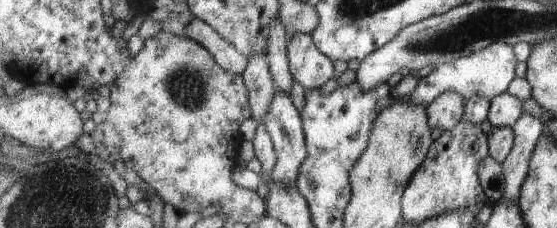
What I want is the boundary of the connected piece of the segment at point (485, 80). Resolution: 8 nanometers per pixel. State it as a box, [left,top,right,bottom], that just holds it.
[404,43,518,107]

